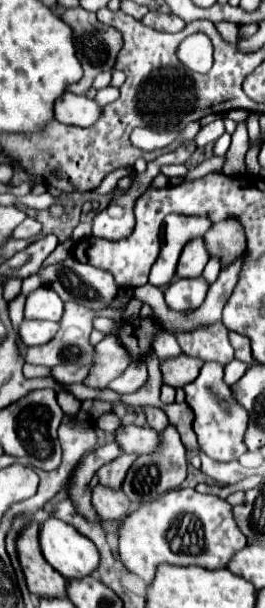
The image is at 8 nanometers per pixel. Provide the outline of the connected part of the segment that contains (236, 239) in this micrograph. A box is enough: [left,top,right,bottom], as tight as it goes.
[205,217,245,265]

